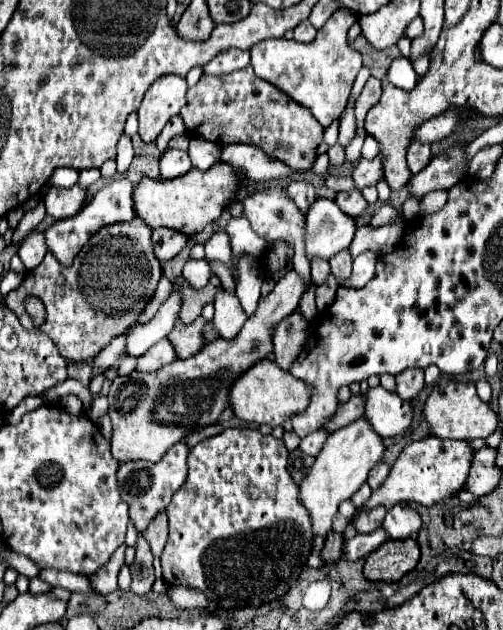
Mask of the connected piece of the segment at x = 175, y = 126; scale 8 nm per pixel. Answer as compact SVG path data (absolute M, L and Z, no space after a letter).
M176 115L176 117L172 117L172 119L168 121L168 125L166 125L166 127L162 129L162 133L158 135L158 139L156 139L158 149L164 153L168 141L170 141L172 137L176 137L176 135L182 135L182 133L186 133L186 127L184 127L184 123L180 121L180 117Z

